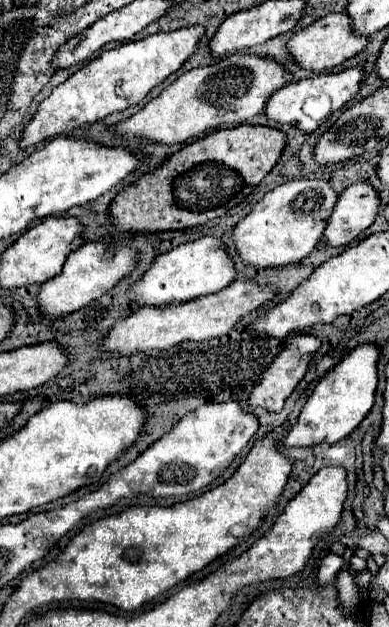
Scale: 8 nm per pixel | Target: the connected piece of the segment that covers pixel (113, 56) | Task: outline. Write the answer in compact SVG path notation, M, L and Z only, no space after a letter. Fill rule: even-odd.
M190 25L168 33L154 33L138 41L128 41L116 49L100 53L80 71L76 71L68 81L58 85L50 93L50 97L40 103L34 119L26 125L22 133L20 147L26 149L32 145L42 145L54 135L68 135L76 127L100 121L110 113L124 111L126 107L140 103L158 83L162 83L168 75L176 73L196 53L204 33L206 29L202 25ZM118 81L122 81L122 89L128 95L126 99L114 95Z

